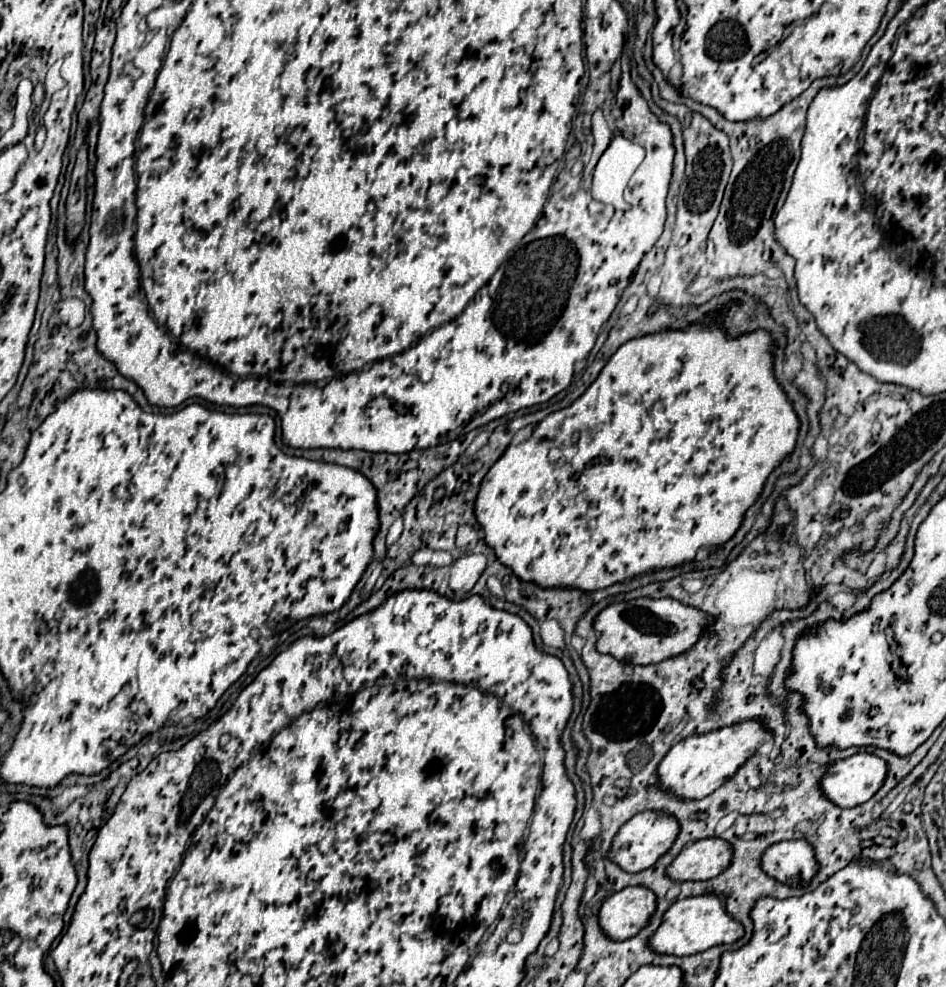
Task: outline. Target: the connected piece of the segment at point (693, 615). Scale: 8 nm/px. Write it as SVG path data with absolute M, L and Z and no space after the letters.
M631 599L631 601L619 601L609 607L605 607L599 615L593 619L593 629L599 633L597 639L597 651L603 655L611 655L623 663L633 665L651 665L665 661L673 655L685 653L689 647L693 647L703 633L713 623L713 619L689 605L683 605L675 599Z

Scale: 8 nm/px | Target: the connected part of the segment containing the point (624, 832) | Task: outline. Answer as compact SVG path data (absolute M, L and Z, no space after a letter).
M653 811L639 813L631 821L627 821L613 837L607 859L619 865L627 873L639 873L643 869L649 869L673 845L677 833L679 833L679 823L675 817L665 813L653 813Z

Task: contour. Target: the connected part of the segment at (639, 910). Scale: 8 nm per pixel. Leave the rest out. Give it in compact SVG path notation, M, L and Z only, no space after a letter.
M625 887L623 891L617 891L615 895L609 895L601 909L599 909L599 927L601 931L613 939L613 941L625 941L639 933L641 927L645 927L655 911L655 895L645 887Z

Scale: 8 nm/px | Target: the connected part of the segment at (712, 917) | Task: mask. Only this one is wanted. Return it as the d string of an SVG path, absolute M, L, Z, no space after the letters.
M699 895L699 897L687 897L675 901L663 915L661 925L653 931L647 945L655 953L663 955L695 955L715 945L729 945L743 937L743 927L739 921L735 921L731 915L727 915L723 903L715 895Z

